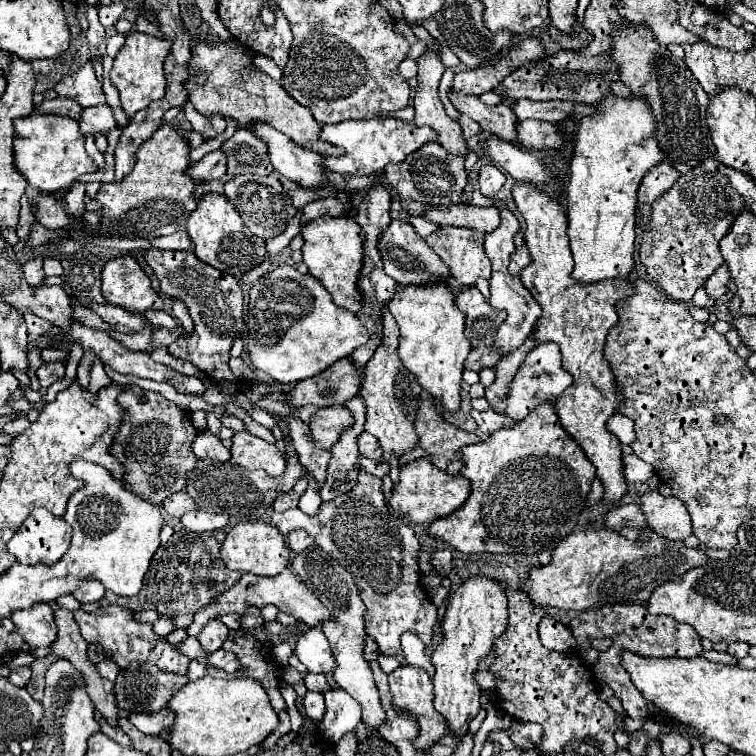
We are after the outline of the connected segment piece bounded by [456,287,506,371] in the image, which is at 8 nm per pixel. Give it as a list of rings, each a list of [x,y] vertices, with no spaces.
[[[464,287],[458,293],[456,303],[466,313],[466,337],[472,343],[472,351],[464,367],[472,371],[494,367],[498,363],[494,335],[506,319],[506,313],[494,311],[494,307],[490,307],[490,303],[476,287]]]

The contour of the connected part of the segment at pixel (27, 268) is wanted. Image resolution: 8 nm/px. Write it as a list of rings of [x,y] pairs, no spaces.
[[[32,259],[32,261],[26,261],[24,263],[24,279],[30,283],[30,285],[40,285],[44,281],[44,269],[42,269],[42,259]]]

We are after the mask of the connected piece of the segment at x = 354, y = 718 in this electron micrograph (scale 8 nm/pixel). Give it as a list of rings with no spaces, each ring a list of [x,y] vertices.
[[[332,689],[324,693],[326,713],[318,723],[318,735],[330,743],[340,741],[346,733],[354,731],[360,721],[360,707],[346,691]]]

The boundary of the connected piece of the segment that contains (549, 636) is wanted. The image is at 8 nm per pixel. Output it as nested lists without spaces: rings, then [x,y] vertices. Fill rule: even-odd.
[[[546,615],[540,625],[540,641],[542,645],[546,645],[546,649],[550,651],[558,651],[558,653],[572,653],[576,651],[576,639],[574,635],[570,635],[570,629],[562,623],[558,623],[556,619],[552,619],[550,615]]]

